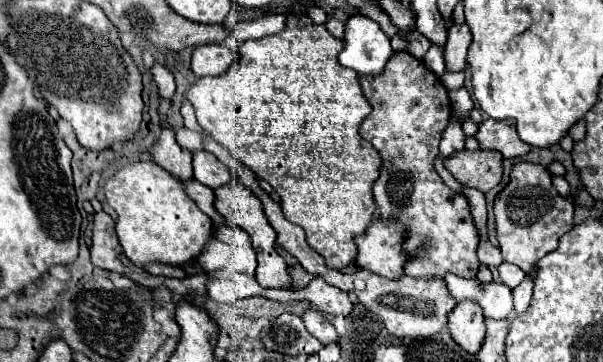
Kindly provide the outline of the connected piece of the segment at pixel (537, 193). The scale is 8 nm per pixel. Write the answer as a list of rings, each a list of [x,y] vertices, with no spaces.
[[[516,162],[510,174],[510,184],[496,196],[494,216],[504,262],[516,264],[528,274],[540,256],[556,250],[560,236],[574,226],[574,204],[556,192],[552,174],[544,166]]]

